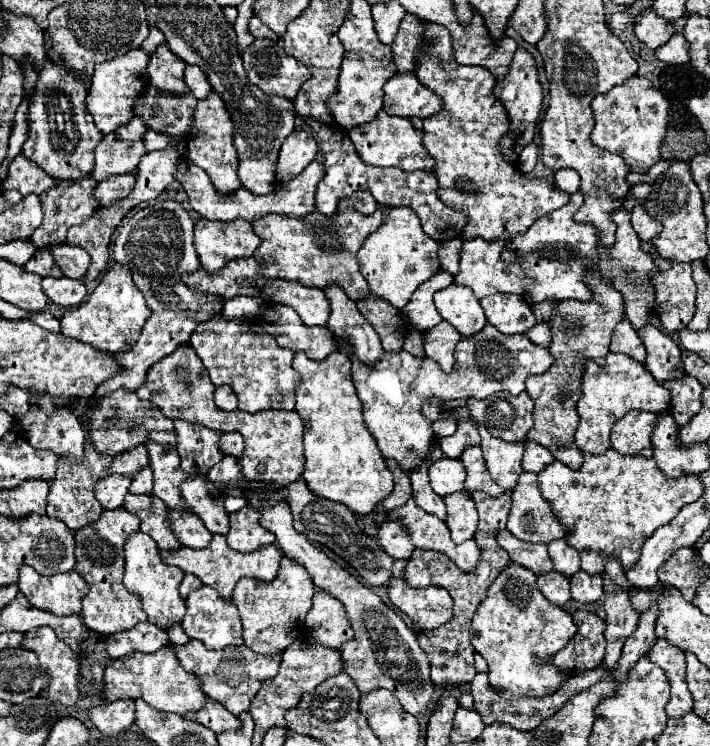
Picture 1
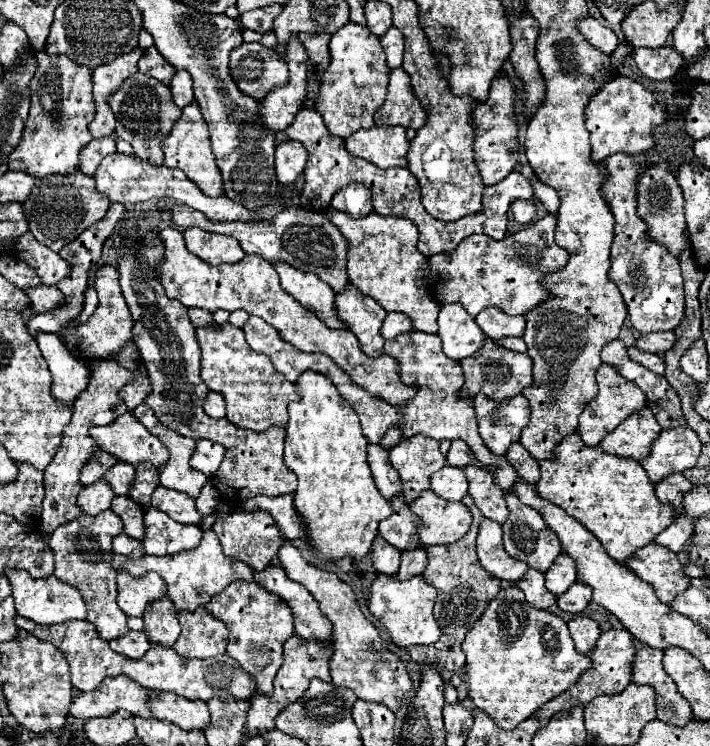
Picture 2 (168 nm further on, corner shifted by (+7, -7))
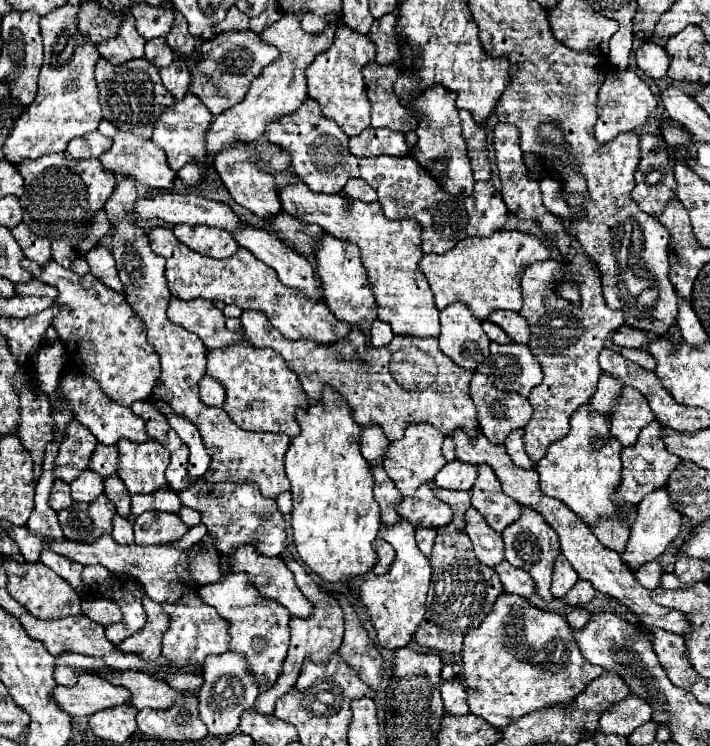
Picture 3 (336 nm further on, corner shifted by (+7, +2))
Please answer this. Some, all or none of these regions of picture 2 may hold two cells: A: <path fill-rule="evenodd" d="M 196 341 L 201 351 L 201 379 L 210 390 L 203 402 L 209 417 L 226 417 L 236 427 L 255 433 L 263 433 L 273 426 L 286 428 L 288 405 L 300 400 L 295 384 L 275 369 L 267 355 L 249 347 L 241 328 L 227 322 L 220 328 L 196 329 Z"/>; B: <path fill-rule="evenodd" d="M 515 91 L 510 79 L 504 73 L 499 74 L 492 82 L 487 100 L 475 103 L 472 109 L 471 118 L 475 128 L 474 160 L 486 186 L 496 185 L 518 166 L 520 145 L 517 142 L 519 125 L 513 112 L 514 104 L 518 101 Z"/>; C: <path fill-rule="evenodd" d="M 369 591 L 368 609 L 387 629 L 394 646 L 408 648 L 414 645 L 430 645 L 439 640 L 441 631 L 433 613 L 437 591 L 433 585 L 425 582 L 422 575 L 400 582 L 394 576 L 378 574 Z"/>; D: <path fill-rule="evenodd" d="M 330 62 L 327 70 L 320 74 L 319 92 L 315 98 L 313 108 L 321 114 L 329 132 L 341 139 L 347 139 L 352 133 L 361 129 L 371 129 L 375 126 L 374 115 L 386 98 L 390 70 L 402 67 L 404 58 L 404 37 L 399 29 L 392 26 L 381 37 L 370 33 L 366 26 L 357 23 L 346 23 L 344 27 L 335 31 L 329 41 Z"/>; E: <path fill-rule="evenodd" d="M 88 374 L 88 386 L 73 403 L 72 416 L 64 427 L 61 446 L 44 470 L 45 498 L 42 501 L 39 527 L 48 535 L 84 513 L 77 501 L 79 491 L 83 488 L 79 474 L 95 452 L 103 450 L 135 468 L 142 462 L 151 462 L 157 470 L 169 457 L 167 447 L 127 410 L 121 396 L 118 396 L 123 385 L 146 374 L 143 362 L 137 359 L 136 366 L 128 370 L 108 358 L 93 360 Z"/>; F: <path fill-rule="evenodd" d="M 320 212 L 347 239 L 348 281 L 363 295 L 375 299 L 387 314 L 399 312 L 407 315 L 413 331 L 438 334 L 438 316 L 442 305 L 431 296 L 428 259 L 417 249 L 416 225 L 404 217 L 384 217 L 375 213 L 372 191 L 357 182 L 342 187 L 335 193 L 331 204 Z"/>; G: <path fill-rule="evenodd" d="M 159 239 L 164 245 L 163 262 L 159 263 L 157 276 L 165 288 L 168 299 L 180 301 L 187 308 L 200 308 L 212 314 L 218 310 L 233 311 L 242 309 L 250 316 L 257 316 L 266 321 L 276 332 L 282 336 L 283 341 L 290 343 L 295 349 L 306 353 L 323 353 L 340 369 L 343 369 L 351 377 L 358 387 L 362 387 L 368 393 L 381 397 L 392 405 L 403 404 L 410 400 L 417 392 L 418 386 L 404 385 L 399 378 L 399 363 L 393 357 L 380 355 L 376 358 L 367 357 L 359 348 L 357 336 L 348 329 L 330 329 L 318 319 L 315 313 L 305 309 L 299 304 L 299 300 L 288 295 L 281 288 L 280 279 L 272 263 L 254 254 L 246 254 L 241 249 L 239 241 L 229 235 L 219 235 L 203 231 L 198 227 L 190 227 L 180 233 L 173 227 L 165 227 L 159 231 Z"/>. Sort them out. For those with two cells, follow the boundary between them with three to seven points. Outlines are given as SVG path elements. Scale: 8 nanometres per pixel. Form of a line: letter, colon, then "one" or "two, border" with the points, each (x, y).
A: two, border (210, 391), (215, 390), (223, 397), (226, 416)
B: one
C: one
D: two, border (379, 37), (378, 41), (384, 52), (386, 65), (389, 70)
E: two, border (128, 410), (104, 425), (93, 425), (89, 429), (90, 437), (100, 449)
F: two, border (330, 205), (354, 217), (362, 217), (374, 210)
G: two, border (182, 233), (185, 247), (209, 264), (234, 263), (246, 254)

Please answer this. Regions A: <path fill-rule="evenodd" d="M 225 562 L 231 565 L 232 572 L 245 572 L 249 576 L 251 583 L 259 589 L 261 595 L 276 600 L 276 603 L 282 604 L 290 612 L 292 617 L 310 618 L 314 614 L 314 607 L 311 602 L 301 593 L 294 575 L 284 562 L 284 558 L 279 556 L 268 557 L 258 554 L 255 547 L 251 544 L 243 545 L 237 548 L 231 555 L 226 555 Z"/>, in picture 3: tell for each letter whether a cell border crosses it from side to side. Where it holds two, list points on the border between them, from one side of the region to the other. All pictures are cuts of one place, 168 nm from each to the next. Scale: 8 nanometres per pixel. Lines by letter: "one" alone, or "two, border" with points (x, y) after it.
A: one

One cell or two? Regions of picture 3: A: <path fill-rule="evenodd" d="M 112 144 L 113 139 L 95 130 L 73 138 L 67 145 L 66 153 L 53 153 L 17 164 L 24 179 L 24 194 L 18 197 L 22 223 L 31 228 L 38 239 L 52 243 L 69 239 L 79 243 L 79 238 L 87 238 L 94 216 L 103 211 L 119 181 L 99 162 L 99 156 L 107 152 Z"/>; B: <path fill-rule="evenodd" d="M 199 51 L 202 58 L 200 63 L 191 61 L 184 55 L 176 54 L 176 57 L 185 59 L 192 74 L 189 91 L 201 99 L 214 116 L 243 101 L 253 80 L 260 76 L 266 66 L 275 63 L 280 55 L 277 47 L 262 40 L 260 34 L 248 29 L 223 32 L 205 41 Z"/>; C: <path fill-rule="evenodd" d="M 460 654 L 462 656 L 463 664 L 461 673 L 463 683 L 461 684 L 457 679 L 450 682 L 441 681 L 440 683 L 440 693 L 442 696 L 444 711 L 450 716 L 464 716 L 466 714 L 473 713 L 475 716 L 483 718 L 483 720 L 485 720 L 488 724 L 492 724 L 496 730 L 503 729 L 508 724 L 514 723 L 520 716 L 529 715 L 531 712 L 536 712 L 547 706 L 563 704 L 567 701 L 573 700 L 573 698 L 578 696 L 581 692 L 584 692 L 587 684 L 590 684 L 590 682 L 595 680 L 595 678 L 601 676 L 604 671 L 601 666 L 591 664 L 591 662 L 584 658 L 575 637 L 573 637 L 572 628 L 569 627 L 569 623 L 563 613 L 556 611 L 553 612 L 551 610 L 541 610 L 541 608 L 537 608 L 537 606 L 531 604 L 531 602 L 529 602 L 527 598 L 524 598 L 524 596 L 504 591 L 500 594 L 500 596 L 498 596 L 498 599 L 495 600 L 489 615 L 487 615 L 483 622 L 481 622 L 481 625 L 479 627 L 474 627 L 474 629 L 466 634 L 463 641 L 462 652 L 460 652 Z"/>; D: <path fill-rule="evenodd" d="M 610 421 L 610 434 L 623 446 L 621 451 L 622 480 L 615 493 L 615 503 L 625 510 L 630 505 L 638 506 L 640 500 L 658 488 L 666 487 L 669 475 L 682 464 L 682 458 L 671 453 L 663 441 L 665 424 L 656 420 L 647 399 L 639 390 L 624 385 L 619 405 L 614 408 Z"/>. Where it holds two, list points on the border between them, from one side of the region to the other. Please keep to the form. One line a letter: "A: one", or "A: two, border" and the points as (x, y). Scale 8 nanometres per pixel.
A: two, border (65, 154), (74, 159), (87, 159), (91, 157), (98, 159)
B: one
C: two, border (463, 684), (465, 700), (470, 712)
D: two, border (655, 420), (640, 430), (637, 438), (631, 445), (624, 447)

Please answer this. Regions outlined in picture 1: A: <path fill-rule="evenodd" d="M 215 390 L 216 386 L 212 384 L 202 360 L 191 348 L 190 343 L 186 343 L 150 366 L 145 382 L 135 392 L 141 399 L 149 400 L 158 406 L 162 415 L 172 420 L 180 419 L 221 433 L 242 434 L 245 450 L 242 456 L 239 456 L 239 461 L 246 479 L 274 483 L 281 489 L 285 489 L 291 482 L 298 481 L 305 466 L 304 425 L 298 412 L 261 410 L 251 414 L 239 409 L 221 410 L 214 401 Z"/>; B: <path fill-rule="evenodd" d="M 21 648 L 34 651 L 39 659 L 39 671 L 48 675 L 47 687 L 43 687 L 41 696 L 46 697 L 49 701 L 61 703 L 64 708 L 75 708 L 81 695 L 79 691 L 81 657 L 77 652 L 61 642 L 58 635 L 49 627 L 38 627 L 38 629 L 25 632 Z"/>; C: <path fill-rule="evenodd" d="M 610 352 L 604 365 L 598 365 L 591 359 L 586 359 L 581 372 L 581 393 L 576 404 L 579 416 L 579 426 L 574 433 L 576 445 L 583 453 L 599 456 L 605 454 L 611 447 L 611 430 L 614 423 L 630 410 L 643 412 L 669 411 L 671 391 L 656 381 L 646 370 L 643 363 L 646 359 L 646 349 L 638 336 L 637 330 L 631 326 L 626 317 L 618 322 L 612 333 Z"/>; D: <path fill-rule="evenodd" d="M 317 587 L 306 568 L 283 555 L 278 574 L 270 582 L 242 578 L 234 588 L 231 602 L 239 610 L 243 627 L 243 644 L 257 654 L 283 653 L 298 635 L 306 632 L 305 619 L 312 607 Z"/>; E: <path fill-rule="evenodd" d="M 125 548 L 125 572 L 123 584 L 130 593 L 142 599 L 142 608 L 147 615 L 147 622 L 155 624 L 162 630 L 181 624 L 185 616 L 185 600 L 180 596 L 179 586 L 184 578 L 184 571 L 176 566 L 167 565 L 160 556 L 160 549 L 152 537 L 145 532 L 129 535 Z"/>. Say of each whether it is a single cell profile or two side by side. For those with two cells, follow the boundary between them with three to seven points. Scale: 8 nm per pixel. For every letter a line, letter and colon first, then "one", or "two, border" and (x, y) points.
A: one
B: one
C: two, border (611, 351), (626, 353), (634, 360), (642, 363)
D: one
E: one

